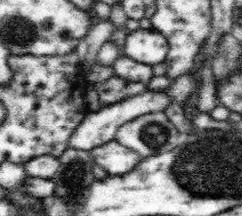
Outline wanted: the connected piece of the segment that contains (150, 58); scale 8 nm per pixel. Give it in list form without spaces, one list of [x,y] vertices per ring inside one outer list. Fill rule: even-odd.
[[[153,28],[130,32],[124,42],[124,54],[131,60],[150,66],[164,62],[168,54],[168,42]]]

